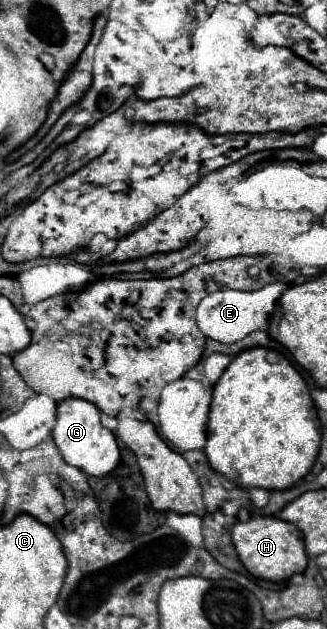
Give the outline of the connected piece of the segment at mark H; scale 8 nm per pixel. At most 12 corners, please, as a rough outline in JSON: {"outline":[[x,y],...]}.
{"outline":[[234,523],[242,565],[258,579],[288,581],[308,565],[294,523]]}

